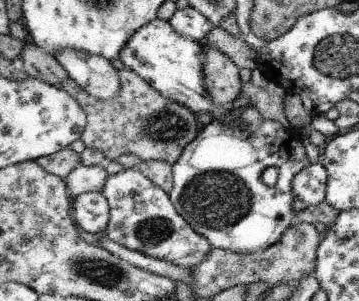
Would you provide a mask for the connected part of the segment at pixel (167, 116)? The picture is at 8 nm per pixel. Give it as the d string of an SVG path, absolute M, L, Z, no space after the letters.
M127 68L117 71L121 84L119 93L108 100L96 100L87 95L68 78L61 89L76 101L85 114L86 126L80 140L86 148L99 150L105 162L122 154L131 154L139 160L161 160L172 166L182 154L184 147L196 138L200 125L195 113L159 95L136 73Z

